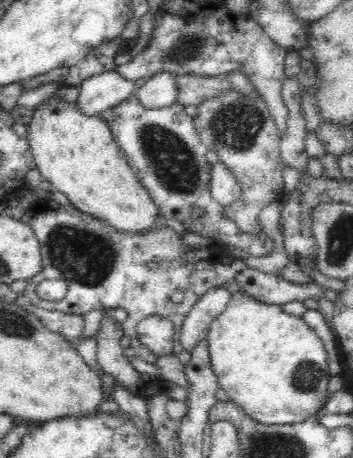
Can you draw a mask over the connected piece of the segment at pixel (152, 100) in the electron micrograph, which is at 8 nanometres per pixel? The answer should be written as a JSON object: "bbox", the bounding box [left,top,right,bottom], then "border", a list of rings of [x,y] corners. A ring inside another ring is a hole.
{"bbox":[134,72,178,109],"border":[[[158,72],[146,78],[145,83],[136,88],[134,94],[144,108],[155,109],[174,106],[178,92],[176,75],[170,72]]]}

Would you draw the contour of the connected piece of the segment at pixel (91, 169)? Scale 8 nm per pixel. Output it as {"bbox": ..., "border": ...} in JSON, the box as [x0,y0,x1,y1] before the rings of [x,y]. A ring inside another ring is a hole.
{"bbox":[25,99,158,233],"border":[[[45,99],[33,108],[34,112],[25,124],[25,140],[31,150],[35,166],[41,172],[43,180],[51,183],[54,191],[62,192],[70,200],[72,206],[80,212],[108,223],[117,231],[137,233],[158,223],[157,206],[151,199],[149,192],[139,183],[126,155],[120,150],[118,143],[112,136],[110,127],[102,117],[88,116],[78,109],[75,103],[68,103],[63,99]]]}

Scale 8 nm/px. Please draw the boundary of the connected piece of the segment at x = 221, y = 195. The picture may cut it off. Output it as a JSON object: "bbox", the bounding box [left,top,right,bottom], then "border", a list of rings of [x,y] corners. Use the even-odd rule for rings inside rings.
{"bbox":[210,160,242,207],"border":[[[220,160],[211,165],[210,188],[211,197],[225,207],[232,204],[232,202],[236,202],[240,198],[240,194],[242,194],[238,181],[232,175],[230,169]]]}

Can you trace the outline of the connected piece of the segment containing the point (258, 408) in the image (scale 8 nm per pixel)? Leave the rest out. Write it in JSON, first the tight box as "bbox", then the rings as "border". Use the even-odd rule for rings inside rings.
{"bbox":[206,292,335,424],"border":[[[234,292],[226,309],[211,323],[206,340],[218,386],[260,424],[302,422],[314,415],[320,402],[326,399],[328,380],[335,369],[328,365],[323,342],[302,318],[285,312],[281,305],[265,304],[242,292]]]}

